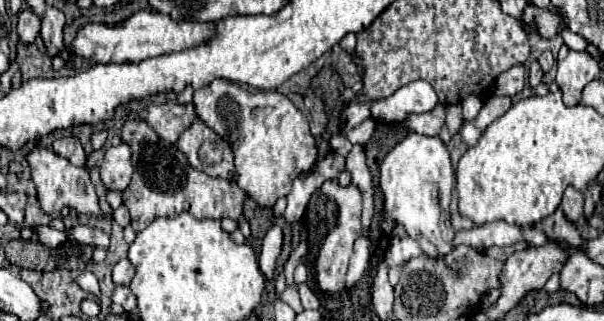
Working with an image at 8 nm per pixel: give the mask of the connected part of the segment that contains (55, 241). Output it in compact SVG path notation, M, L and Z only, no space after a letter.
M33 225L31 231L39 235L39 241L41 241L45 247L57 247L59 243L63 243L63 241L67 239L67 237L65 237L67 231L57 231L57 229L49 227L49 225Z

